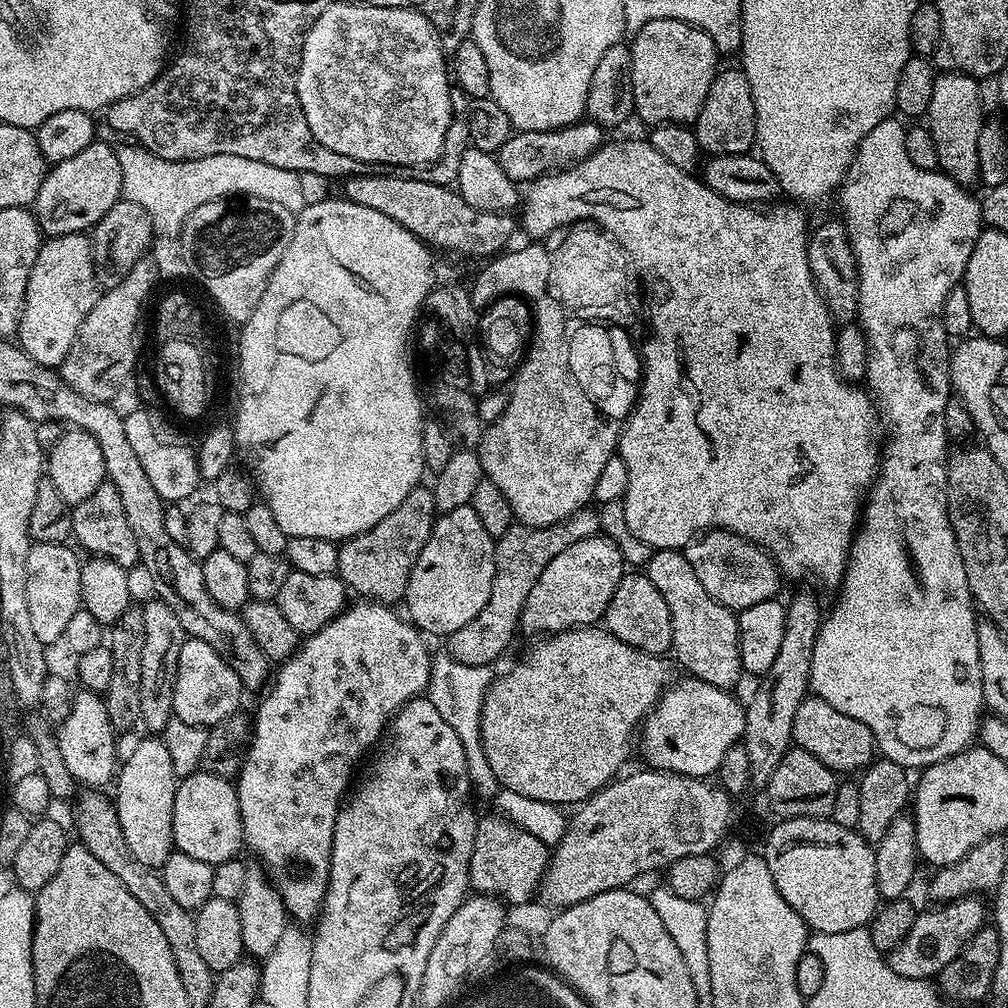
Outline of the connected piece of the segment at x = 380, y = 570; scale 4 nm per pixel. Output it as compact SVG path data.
M418 486L410 490L410 494L406 494L399 506L390 514L386 514L386 518L382 518L382 522L362 534L351 536L339 545L336 572L340 579L353 593L361 592L364 595L361 597L379 598L384 602L399 601L408 585L410 570L422 546L426 546L430 538L436 515L436 503L431 487Z

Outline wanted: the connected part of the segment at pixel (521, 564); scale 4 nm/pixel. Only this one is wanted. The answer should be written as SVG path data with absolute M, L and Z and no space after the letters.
M516 522L498 537L496 540L494 586L490 590L488 605L473 620L466 622L466 626L462 626L462 630L452 633L446 640L446 644L448 644L447 651L458 662L488 666L491 665L491 660L498 659L507 650L508 643L512 640L512 635L517 635L520 611L524 608L524 602L528 597L530 586L539 578L542 570L554 555L553 549L548 549L548 534L545 529L530 528L527 524Z

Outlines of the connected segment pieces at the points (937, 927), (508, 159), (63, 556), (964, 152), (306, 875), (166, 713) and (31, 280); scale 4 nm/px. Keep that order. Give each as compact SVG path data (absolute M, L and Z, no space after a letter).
M964 896L960 900L941 903L932 906L929 912L921 911L914 918L914 926L910 926L910 934L894 946L894 950L887 953L886 959L890 970L894 974L902 974L902 978L914 978L915 980L931 981L939 977L940 971L968 945L968 940L980 928L986 924L986 904L983 899L976 896Z
M577 122L555 132L516 132L501 146L498 159L509 178L517 182L531 182L553 170L563 170L584 160L605 140L605 129L591 122Z
M33 543L30 558L26 561L26 598L30 598L30 614L41 640L59 641L63 637L70 618L82 607L81 557L76 557L75 547L67 548L67 543Z
M961 72L937 75L934 95L926 113L926 127L938 149L938 168L956 184L972 186L982 176L980 131L986 123L986 113L980 105L980 85L977 77L963 76Z
M360 602L364 604L352 604L349 603L347 607L345 607L344 611L337 613L335 617L328 624L323 624L316 632L311 633L307 637L308 640L299 645L296 650L289 656L286 660L283 661L279 665L280 668L275 669L274 675L271 677L270 683L267 685L268 693L265 694L264 697L260 700L260 705L256 708L256 720L251 721L250 724L250 739L246 745L246 751L242 756L242 763L240 766L240 771L238 775L235 777L234 783L236 785L236 793L238 794L238 806L240 807L240 813L242 814L242 826L244 827L244 839L246 841L247 847L250 849L253 848L254 851L260 855L259 863L262 865L265 872L268 873L268 879L271 880L272 885L278 890L278 894L282 898L282 902L284 903L284 908L287 910L289 917L293 921L296 922L304 922L300 920L308 920L308 922L315 921L316 917L320 915L320 905L324 903L324 895L326 894L326 890L328 889L328 875L330 874L330 854L332 853L332 843L334 842L334 822L336 821L336 816L340 812L340 805L342 801L345 799L346 793L349 791L350 785L353 783L352 780L352 771L356 768L356 763L359 762L360 759L363 758L364 755L368 752L368 747L375 745L377 741L381 739L382 733L387 729L392 717L399 711L399 708L407 704L409 700L417 699L427 689L428 679L430 678L430 666L432 665L432 656L430 655L430 651L428 652L428 648L424 645L425 637L422 635L419 628L416 627L415 624L409 622L403 615L400 616L395 612L395 607L389 606L384 602Z
M164 600L143 601L146 639L142 646L142 686L138 690L140 720L152 734L163 733L174 713L174 678L178 670L178 650L184 645L186 633L180 616Z
M75 232L45 239L28 275L24 306L20 310L18 343L34 362L48 368L59 369L68 357L86 314L90 314L98 299L96 264L92 261L93 241L88 238Z

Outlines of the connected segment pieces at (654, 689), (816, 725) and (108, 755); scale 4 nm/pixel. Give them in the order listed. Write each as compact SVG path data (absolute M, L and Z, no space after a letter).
M604 626L566 628L562 632L549 635L533 644L536 645L525 654L521 664L514 665L509 672L504 672L501 676L497 675L488 685L488 692L484 695L484 705L480 715L480 737L484 747L484 757L490 764L490 770L494 772L494 778L500 788L514 790L514 794L526 794L526 798L534 798L538 802L557 806L565 806L564 804L576 806L605 788L607 784L612 783L614 777L621 771L619 768L627 762L628 755L634 752L634 741L637 739L638 729L641 727L644 717L651 712L652 707L659 700L661 692L669 683L668 668L663 664L665 661L661 657L652 656L648 652L643 652L622 642Z
M815 694L805 695L798 706L792 719L792 739L795 747L814 754L818 762L837 774L859 773L872 763L877 751L876 740L870 734L870 726L858 722L858 718L850 718L850 714L842 714L842 710L834 710L830 702Z
M80 690L72 697L72 705L70 706L70 714L66 714L66 718L59 721L58 739L60 741L60 749L62 750L62 758L66 758L66 766L70 770L70 774L81 785L87 786L92 790L100 790L105 786L111 785L118 771L118 756L116 760L116 736L117 733L112 727L108 711L104 705L104 696L98 692L90 692Z

